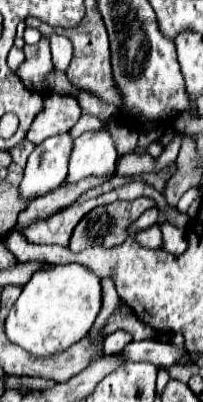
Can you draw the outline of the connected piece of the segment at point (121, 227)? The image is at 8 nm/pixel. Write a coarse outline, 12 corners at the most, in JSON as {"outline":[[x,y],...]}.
{"outline":[[149,198],[117,200],[85,214],[69,248],[119,246],[127,228],[153,206]]}

